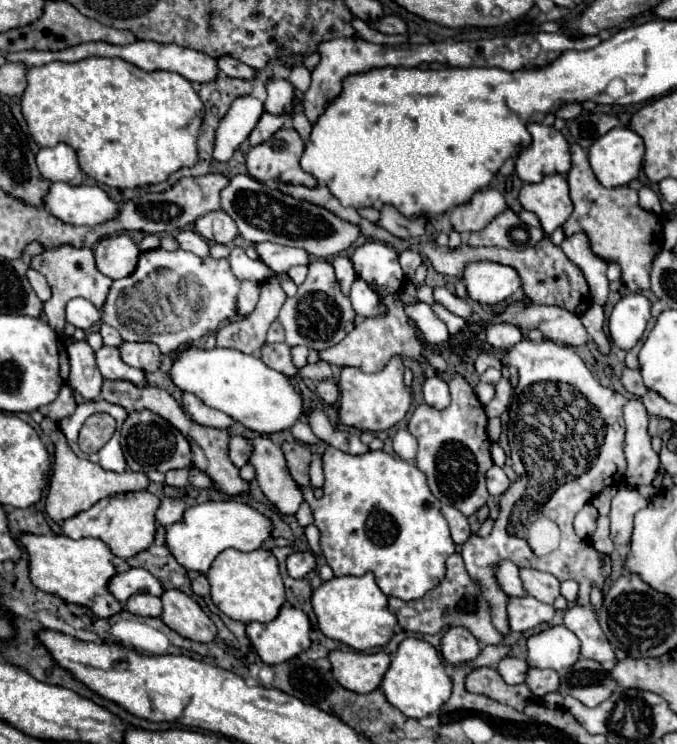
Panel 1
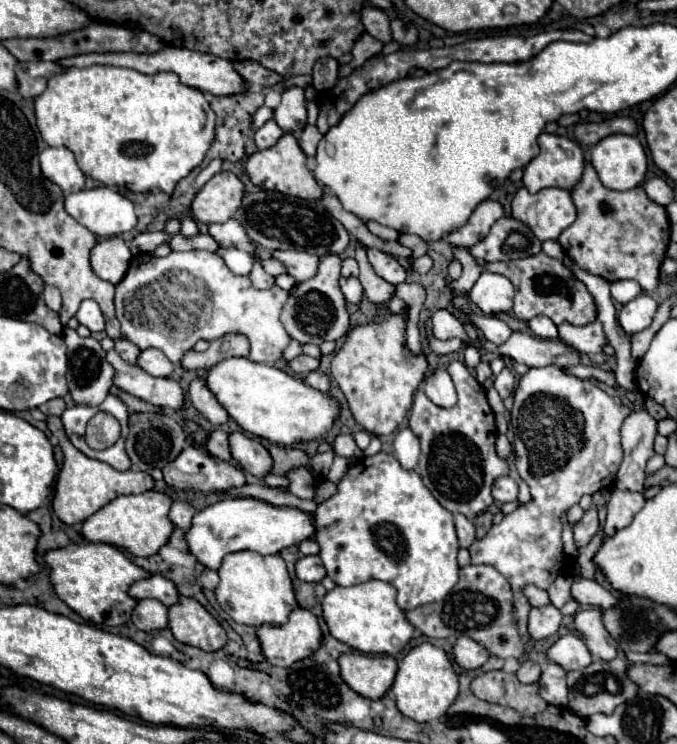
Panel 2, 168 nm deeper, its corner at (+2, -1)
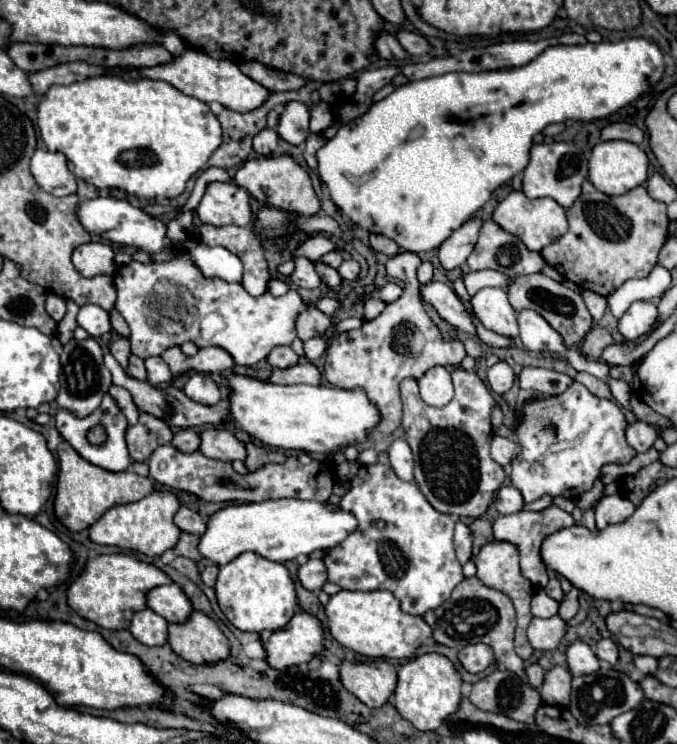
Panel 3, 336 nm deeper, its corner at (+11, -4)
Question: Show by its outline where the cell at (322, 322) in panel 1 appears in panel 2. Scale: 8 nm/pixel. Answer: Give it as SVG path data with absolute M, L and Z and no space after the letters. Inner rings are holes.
M325 255L321 259L317 275L309 281L299 283L293 297L289 297L289 301L281 313L281 323L285 325L287 333L293 339L297 339L299 343L321 345L323 341L337 341L347 335L349 313L345 307L345 297L339 289L339 275L341 275L341 257Z

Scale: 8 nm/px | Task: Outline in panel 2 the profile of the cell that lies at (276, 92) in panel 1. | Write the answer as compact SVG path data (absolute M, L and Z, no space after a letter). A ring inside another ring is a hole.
M291 87L283 93L281 105L275 109L275 123L283 131L301 133L307 125L307 107L305 107L305 91L299 87Z

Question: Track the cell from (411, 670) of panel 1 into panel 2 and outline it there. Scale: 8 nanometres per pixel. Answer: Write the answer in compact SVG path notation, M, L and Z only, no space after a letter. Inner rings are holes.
M423 643L413 647L407 653L407 657L399 661L399 671L391 687L391 693L395 695L395 703L405 717L419 723L427 723L443 717L447 709L453 705L459 693L459 679L447 653L431 643Z

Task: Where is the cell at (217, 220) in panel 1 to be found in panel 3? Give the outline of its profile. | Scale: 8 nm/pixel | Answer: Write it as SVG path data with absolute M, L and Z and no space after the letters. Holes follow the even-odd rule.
M202 224L198 234L208 246L224 246L242 260L244 272L241 284L248 294L262 296L268 290L270 274L262 252L262 240L250 228Z

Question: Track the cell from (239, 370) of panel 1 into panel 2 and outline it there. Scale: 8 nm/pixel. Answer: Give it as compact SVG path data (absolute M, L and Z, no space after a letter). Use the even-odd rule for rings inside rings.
M231 357L217 363L207 371L207 385L247 433L277 445L297 445L313 439L321 441L341 413L339 399L305 385L277 367L255 363L247 357Z

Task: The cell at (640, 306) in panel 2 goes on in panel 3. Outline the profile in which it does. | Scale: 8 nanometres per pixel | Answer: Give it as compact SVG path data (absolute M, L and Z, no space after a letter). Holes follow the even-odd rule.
M634 302L626 314L618 320L618 330L626 340L634 340L644 332L650 332L656 324L658 312L652 302Z

